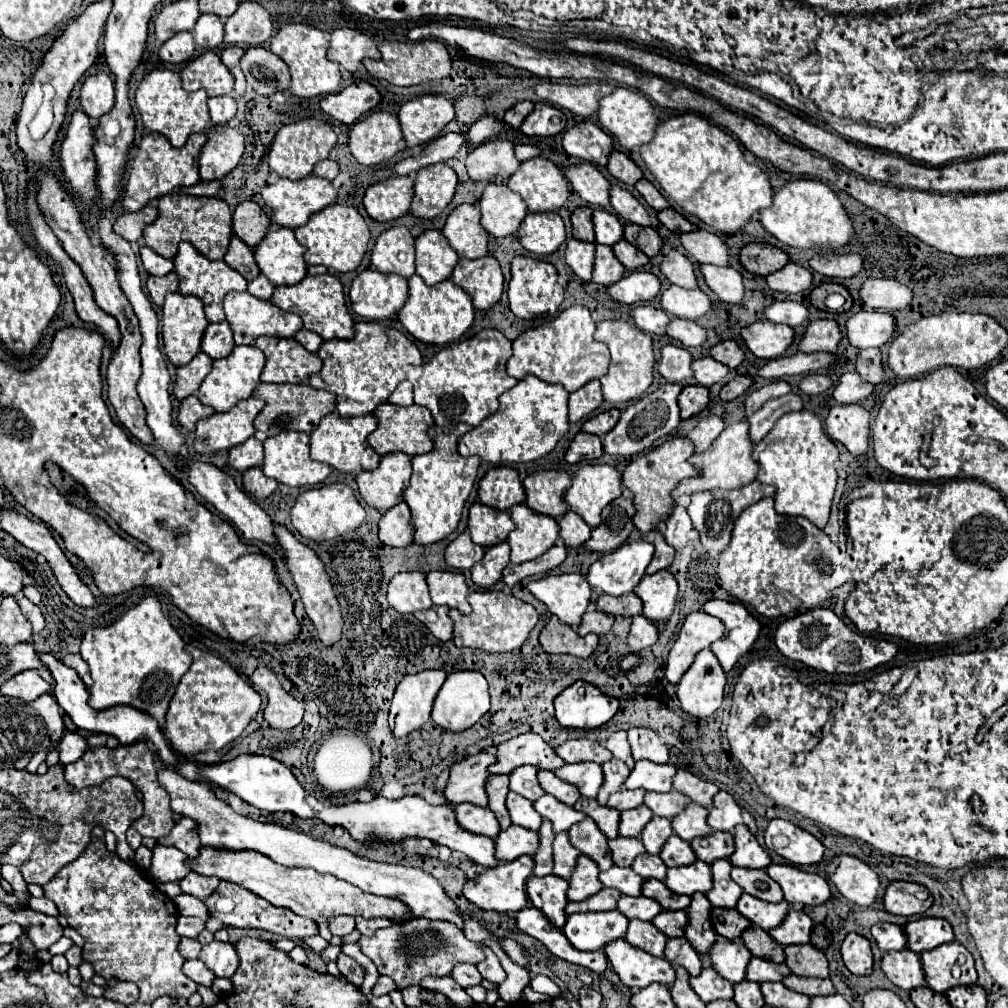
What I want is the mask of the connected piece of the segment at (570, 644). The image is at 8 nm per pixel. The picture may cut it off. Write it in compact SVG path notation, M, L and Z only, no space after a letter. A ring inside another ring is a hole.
M551 617L549 623L541 629L541 647L547 653L569 653L575 657L589 657L597 649L597 635L579 637L569 625L561 623L557 617Z

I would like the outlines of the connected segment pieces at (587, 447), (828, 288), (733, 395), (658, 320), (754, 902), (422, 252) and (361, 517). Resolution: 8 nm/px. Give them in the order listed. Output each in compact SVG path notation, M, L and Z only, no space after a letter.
M579 431L569 445L565 459L567 459L567 463L581 463L581 461L599 459L601 455L603 455L601 439L597 435L589 435L589 433Z
M823 283L823 285L815 287L813 293L811 293L811 303L813 303L817 309L827 309L827 307L825 307L825 299L827 299L831 293L841 293L841 295L847 299L847 303L843 305L843 311L847 311L847 307L853 305L851 293L849 293L843 285L839 285L839 283Z
M737 375L735 379L731 379L729 383L723 385L719 397L721 397L723 401L733 401L733 399L737 399L739 395L743 395L751 385L753 385L753 377L749 377L749 375Z
M651 305L635 307L633 319L635 319L635 325L641 331L647 331L647 333L653 333L653 335L665 335L665 329L671 321L661 309L655 309Z
M741 895L741 899L737 901L737 911L743 913L743 917L747 917L753 925L757 925L765 931L771 931L785 921L789 903L787 901L767 903L757 897L751 897L751 895Z
M441 231L421 233L415 239L415 251L417 251L417 275L421 275L427 285L445 281L459 261L459 255L451 249L449 241Z
M333 483L333 485L323 485L323 487L317 487L317 489L307 489L297 497L297 501L291 509L293 527L303 537L313 539L313 541L325 541L325 539L339 537L347 531L357 529L363 521L365 521L365 509L357 501L353 489L349 485L343 485L343 483Z

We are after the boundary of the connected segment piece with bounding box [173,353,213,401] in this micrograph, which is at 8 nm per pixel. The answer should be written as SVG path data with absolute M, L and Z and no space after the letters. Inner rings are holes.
M197 353L187 365L177 367L173 395L179 401L183 401L189 395L195 395L201 381L205 379L205 375L211 371L211 363L213 363L213 359L209 359L205 353Z

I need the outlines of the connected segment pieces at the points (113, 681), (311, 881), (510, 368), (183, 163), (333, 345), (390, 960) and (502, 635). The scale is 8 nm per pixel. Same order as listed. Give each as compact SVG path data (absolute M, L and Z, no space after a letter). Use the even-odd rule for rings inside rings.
M145 597L109 627L89 629L81 641L81 657L89 665L93 677L93 687L89 689L89 705L93 709L133 705L135 709L151 713L161 729L167 705L183 673L191 667L191 655L185 651L183 639L171 627L155 597Z
M201 847L201 853L195 861L187 861L189 867L201 875L215 875L225 881L239 883L245 889L251 889L259 897L267 899L275 907L287 907L297 915L311 917L319 925L319 935L327 942L331 941L331 933L327 929L327 919L335 915L361 915L365 919L373 917L389 917L395 921L401 921L407 913L407 907L389 897L377 897L371 893L361 891L359 887L353 887L351 883L345 883L333 875L323 875L313 869L301 869L301 867L285 867L275 863L273 859L257 853L257 851L237 851L237 853L221 853L211 847Z
M573 305L561 311L553 321L543 327L521 333L513 341L513 355L507 361L507 373L515 379L523 379L527 373L547 383L561 383L569 393L577 391L591 379L599 379L607 373L609 349L593 339L597 323L585 305Z
M147 133L141 137L139 145L137 145L137 153L131 161L131 169L129 169L129 177L125 181L123 187L123 207L127 211L139 211L141 207L145 207L149 201L159 199L167 193L177 191L181 185L195 185L201 181L199 177L199 153L201 147L207 143L207 135L205 133L193 133L189 135L185 147L175 149L173 145L169 145L167 137L159 135L159 133Z
M373 321L355 323L353 339L329 339L323 341L317 355L323 361L323 369L309 377L309 385L325 389L337 395L337 413L341 417L355 417L373 413L379 403L385 403L395 387L407 377L403 365L421 365L421 353L417 345L401 331L385 327Z
M411 917L409 921L395 923L393 927L379 929L373 937L361 937L361 951L377 965L381 975L389 975L397 989L419 985L423 977L449 977L457 963L481 963L485 959L485 945L469 941L465 933L449 921L431 921L425 917Z
M475 591L475 593L469 595L469 603L473 607L471 615L461 615L457 609L449 611L449 607L433 607L433 611L437 613L437 621L435 623L429 623L425 619L423 611L417 611L415 617L421 623L425 623L429 627L429 631L439 641L449 641L451 633L453 633L455 645L481 649L481 651L493 651L493 653L519 649L525 643L525 639L529 637L531 629L535 627L535 623L539 619L539 615L533 609L533 605L513 597L511 593L503 593L503 591ZM453 623L455 623L455 627L453 627Z

